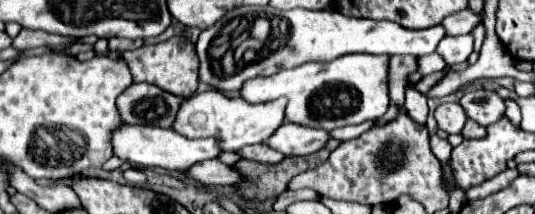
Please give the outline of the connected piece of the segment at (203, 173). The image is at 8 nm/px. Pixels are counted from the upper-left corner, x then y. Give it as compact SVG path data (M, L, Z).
M219 160L197 162L197 166L191 166L183 174L185 178L195 180L203 186L233 186L241 180L241 176L231 166L225 166Z

